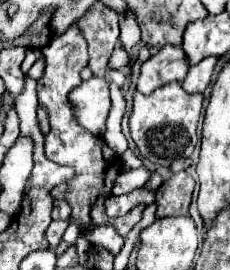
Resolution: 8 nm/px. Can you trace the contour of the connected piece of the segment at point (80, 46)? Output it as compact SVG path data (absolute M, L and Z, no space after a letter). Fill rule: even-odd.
M74 22L62 36L52 38L50 44L46 44L42 48L42 54L46 58L46 72L44 72L42 80L38 82L38 100L40 100L40 104L44 104L48 108L48 114L50 114L50 132L46 134L46 156L56 164L72 166L76 170L74 180L70 180L66 184L68 190L54 190L52 194L70 204L70 208L72 208L70 219L82 228L84 238L96 226L114 226L120 236L126 236L134 228L134 224L141 220L146 206L138 205L126 215L118 218L111 219L104 214L104 200L108 196L112 196L112 186L114 186L112 180L110 180L110 186L106 186L106 172L112 166L112 162L118 162L118 158L112 154L112 150L108 148L108 144L102 138L92 136L88 130L84 130L78 124L72 102L68 100L68 94L82 82L80 72L88 66L88 60L90 60L88 42L86 42L78 22ZM102 188L106 188L106 190L100 200L100 212L92 212L92 208L96 206L96 202L100 198Z

